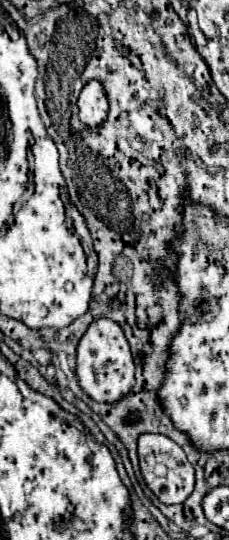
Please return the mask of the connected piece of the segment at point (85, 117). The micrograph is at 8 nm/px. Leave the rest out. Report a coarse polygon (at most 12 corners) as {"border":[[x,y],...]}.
{"border":[[92,79],[78,97],[80,121],[100,125],[108,113],[108,97]]}

